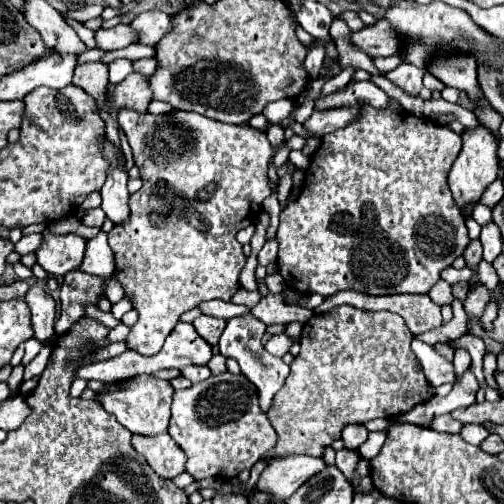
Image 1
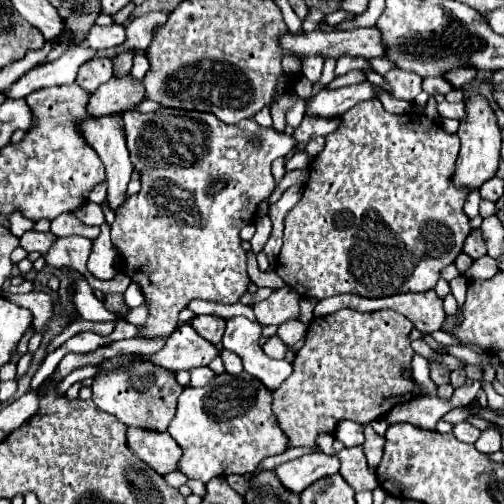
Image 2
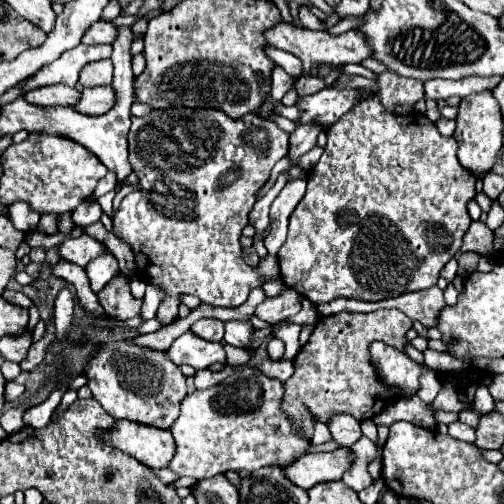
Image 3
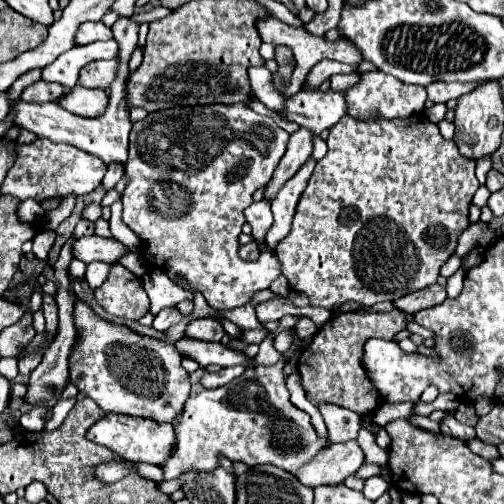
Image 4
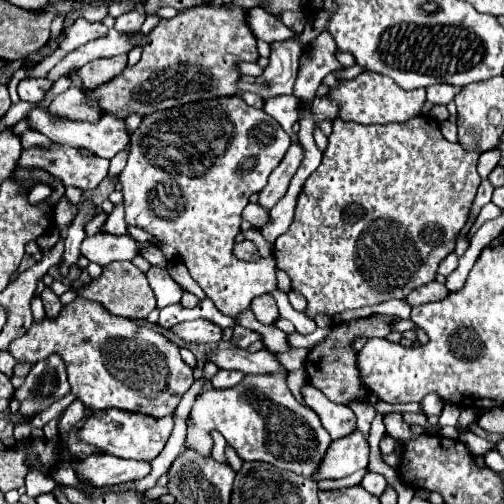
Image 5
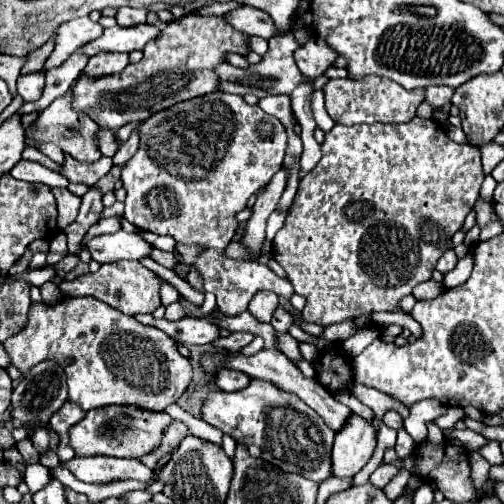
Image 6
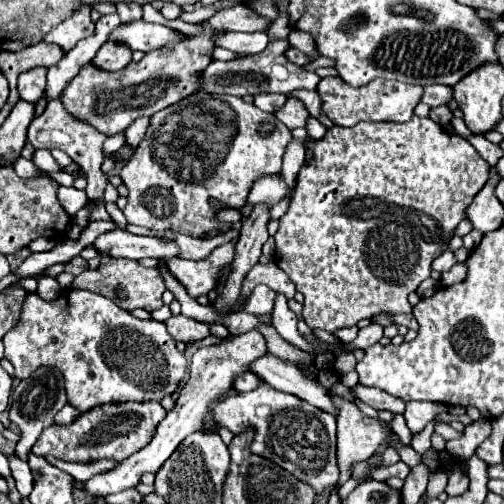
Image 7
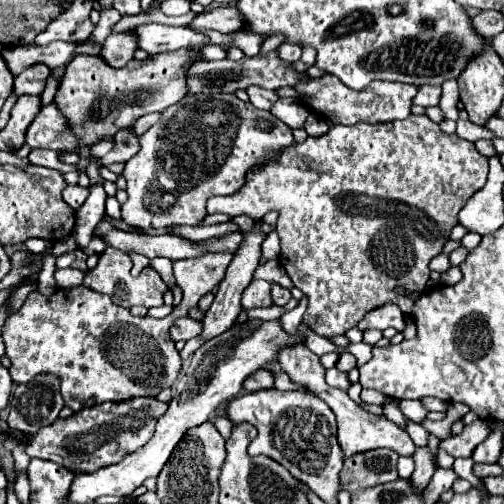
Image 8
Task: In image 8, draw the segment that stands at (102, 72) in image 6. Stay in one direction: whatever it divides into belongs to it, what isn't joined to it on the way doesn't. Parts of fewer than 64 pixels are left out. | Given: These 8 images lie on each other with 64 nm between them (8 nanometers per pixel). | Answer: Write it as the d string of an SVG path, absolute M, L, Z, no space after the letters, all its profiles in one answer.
M126 30L120 34L110 34L100 54L104 54L104 60L108 60L108 64L114 64L114 68L122 68L124 64L128 64L128 60L132 60L136 50L138 50L138 36L136 32Z

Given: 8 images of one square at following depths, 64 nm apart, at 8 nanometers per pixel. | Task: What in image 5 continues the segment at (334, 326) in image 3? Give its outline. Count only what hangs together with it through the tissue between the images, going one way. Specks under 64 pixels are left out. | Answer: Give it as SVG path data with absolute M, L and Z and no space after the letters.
M382 314L338 324L324 342L320 342L308 352L306 372L310 384L320 388L330 400L338 400L340 404L346 404L348 400L360 400L366 394L366 388L360 384L360 374L356 372L356 352L350 348L350 344L356 336L386 338L390 334L390 326L392 326L392 316L382 316Z

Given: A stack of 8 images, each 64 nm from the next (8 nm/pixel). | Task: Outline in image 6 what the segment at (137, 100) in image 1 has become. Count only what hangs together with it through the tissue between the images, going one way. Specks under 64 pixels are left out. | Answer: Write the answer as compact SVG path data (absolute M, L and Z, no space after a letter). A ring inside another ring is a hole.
M66 92L62 98L56 98L46 110L42 110L42 114L36 118L36 122L28 128L28 138L36 140L36 142L52 142L56 146L60 146L60 150L64 154L70 154L72 158L80 160L80 162L96 162L102 158L98 144L96 144L96 122L92 122L88 116L84 116L84 112L76 112L70 106L72 94ZM76 140L76 142L74 142ZM76 144L76 146L72 146Z

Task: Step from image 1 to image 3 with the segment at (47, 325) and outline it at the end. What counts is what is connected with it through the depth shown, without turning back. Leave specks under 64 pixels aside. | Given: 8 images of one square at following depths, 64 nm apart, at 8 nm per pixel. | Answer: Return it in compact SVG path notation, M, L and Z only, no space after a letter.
M6 290L4 294L2 294L8 302L12 302L12 304L18 304L18 306L24 306L24 308L30 308L34 302L26 296L26 294L22 294L22 292L14 292L14 290Z

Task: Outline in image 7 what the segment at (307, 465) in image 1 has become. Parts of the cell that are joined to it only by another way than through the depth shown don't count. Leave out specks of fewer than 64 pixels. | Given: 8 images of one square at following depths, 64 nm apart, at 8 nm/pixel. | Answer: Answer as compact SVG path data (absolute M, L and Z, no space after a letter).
M328 390L328 396L332 398L332 402L334 402L336 410L338 410L338 466L340 466L340 482L342 484L350 478L350 466L356 464L356 462L366 460L368 456L372 456L372 452L376 452L378 446L382 446L384 442L388 442L410 468L416 466L422 460L422 456L410 444L400 442L398 434L394 434L386 422L374 420L374 418L362 414L356 408L356 404L352 404L350 400L346 400L342 396L334 396L330 390Z

